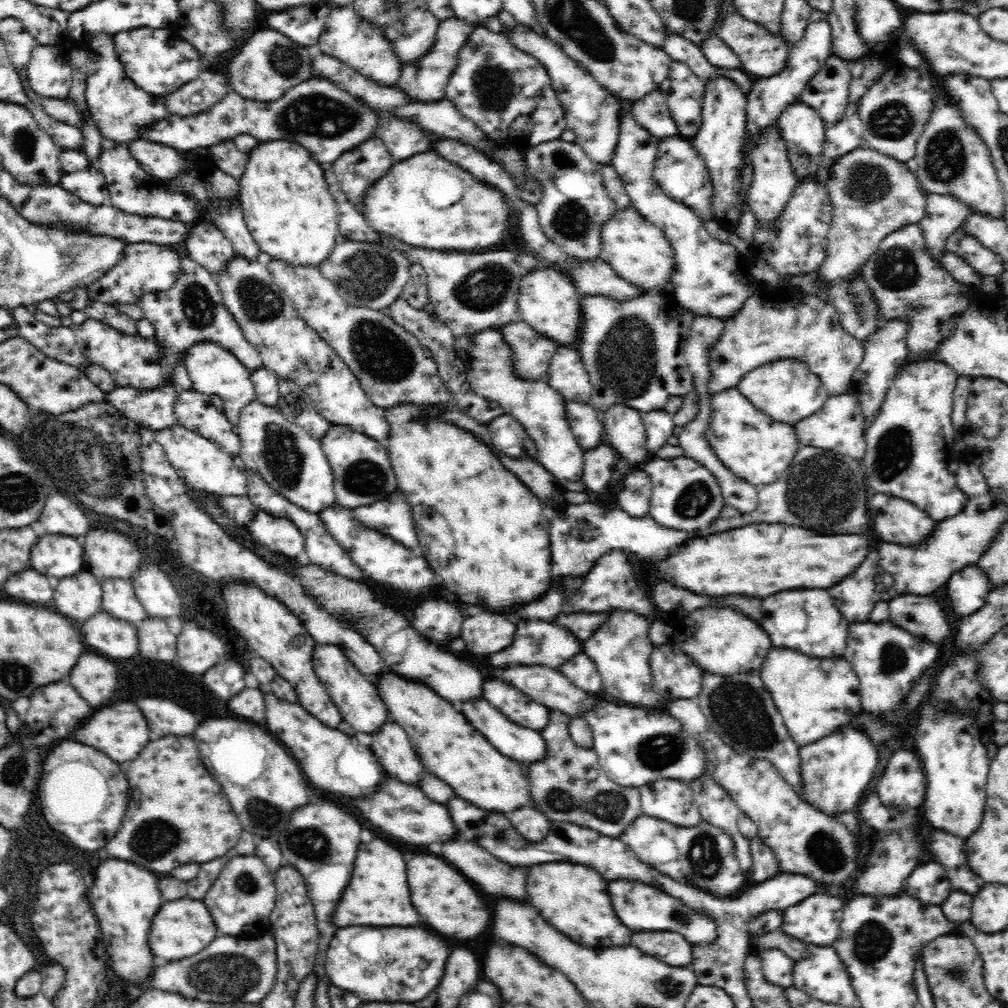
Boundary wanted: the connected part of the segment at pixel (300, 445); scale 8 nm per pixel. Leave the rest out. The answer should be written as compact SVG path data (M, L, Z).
M254 399L240 412L235 431L241 440L239 456L250 470L258 472L261 479L274 491L287 498L292 504L311 513L320 514L335 502L335 478L329 460L326 458L319 440L299 424L288 421L277 407L269 407Z

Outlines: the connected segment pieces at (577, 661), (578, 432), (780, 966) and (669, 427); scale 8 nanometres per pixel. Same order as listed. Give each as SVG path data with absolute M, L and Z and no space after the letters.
M583 652L572 656L557 669L584 692L601 694L602 679L597 671L596 663Z
M589 402L567 403L566 413L571 430L584 452L596 448L600 442L605 441L602 419Z
M777 948L762 950L758 955L761 957L764 977L768 982L782 988L794 987L794 960Z
M664 410L646 412L641 418L647 434L645 446L650 454L660 450L664 444L673 441L674 422L673 416Z

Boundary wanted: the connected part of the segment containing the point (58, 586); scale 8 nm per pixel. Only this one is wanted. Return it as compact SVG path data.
M88 570L54 582L54 608L68 618L88 620L102 611L101 581Z

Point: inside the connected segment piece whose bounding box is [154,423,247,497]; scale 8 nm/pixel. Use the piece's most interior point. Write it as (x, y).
(199, 462)

